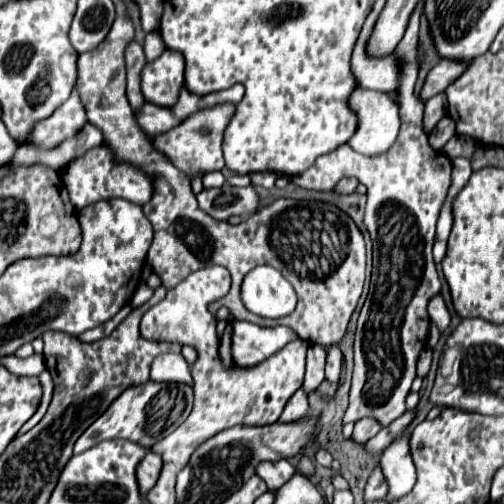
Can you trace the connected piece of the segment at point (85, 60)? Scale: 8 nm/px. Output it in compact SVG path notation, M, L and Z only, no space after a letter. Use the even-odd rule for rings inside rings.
M115 19L109 35L99 43L99 47L79 55L75 87L79 91L79 97L85 107L89 123L101 127L105 143L113 149L115 157L119 161L139 165L141 169L145 169L153 177L153 185L155 185L153 199L147 205L143 205L143 213L147 215L147 219L151 221L153 231L155 231L155 239L151 243L149 257L147 257L147 263L153 267L153 273L161 279L165 289L173 289L175 285L179 285L179 281L183 281L193 271L209 267L209 265L221 265L221 267L229 269L233 283L231 283L231 291L223 299L219 299L209 306L213 315L221 307L227 307L233 319L249 321L259 327L285 325L285 327L293 329L297 333L297 337L307 341L309 345L311 343L323 345L323 347L337 345L345 335L349 317L357 305L357 299L361 297L363 281L365 281L365 241L363 241L363 235L361 235L359 227L355 225L355 221L331 203L297 201L297 199L277 199L271 205L261 207L257 213L253 213L251 217L247 217L239 225L231 225L227 221L215 221L213 217L203 213L197 207L197 199L191 193L191 183L187 181L187 177L183 177L165 157L161 157L153 151L151 139L139 129L135 117L133 117L133 109L125 97L125 61L123 61L125 45L131 39L133 39L131 21L129 19ZM257 265L269 265L269 267L277 269L283 277L287 277L287 281L291 281L293 289L297 291L297 299L299 299L297 309L291 315L287 315L279 321L267 321L267 319L255 317L253 313L247 313L247 309L243 309L243 303L239 301L239 285L241 285L243 277Z

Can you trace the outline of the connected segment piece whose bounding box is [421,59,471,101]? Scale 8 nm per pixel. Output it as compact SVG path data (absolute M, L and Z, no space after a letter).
M441 59L427 75L421 99L429 99L441 91L445 91L457 77L463 75L463 71L471 65L471 61L453 61L453 59Z

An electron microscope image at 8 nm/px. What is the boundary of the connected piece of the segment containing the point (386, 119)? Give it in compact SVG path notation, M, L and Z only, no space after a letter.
M357 89L355 95L351 95L351 109L355 109L359 113L359 129L356 131L355 137L351 137L349 145L365 157L375 157L375 155L387 153L399 135L401 127L399 105L381 91Z

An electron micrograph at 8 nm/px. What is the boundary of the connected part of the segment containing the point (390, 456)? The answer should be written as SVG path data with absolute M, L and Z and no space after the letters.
M409 439L393 441L381 459L381 471L389 485L387 503L405 497L415 485L415 465L409 453Z

